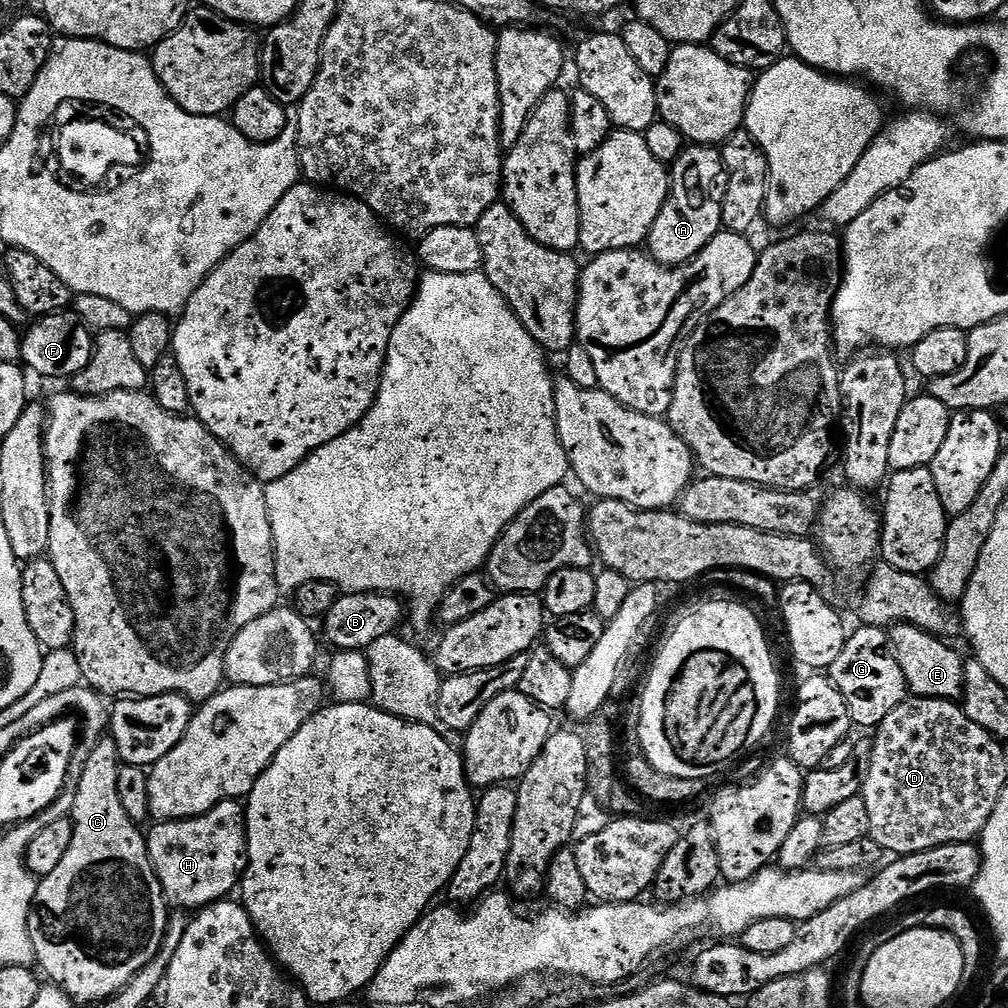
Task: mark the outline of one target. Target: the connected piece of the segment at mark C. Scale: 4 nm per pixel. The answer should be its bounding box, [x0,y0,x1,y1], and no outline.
[28,735,170,1006]

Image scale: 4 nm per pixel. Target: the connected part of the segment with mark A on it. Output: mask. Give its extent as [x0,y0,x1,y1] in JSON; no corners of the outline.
[646,144,725,268]

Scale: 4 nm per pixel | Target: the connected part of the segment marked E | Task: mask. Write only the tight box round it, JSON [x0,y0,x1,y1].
[887,624,965,701]

